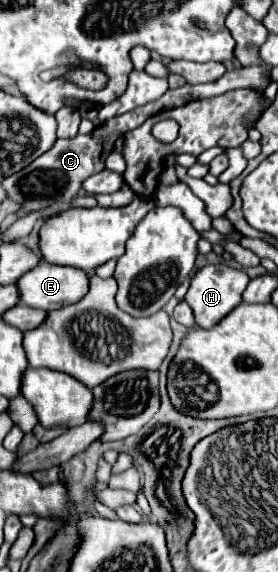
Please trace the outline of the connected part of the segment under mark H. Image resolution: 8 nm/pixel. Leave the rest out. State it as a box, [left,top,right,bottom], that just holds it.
[186,264,250,328]

